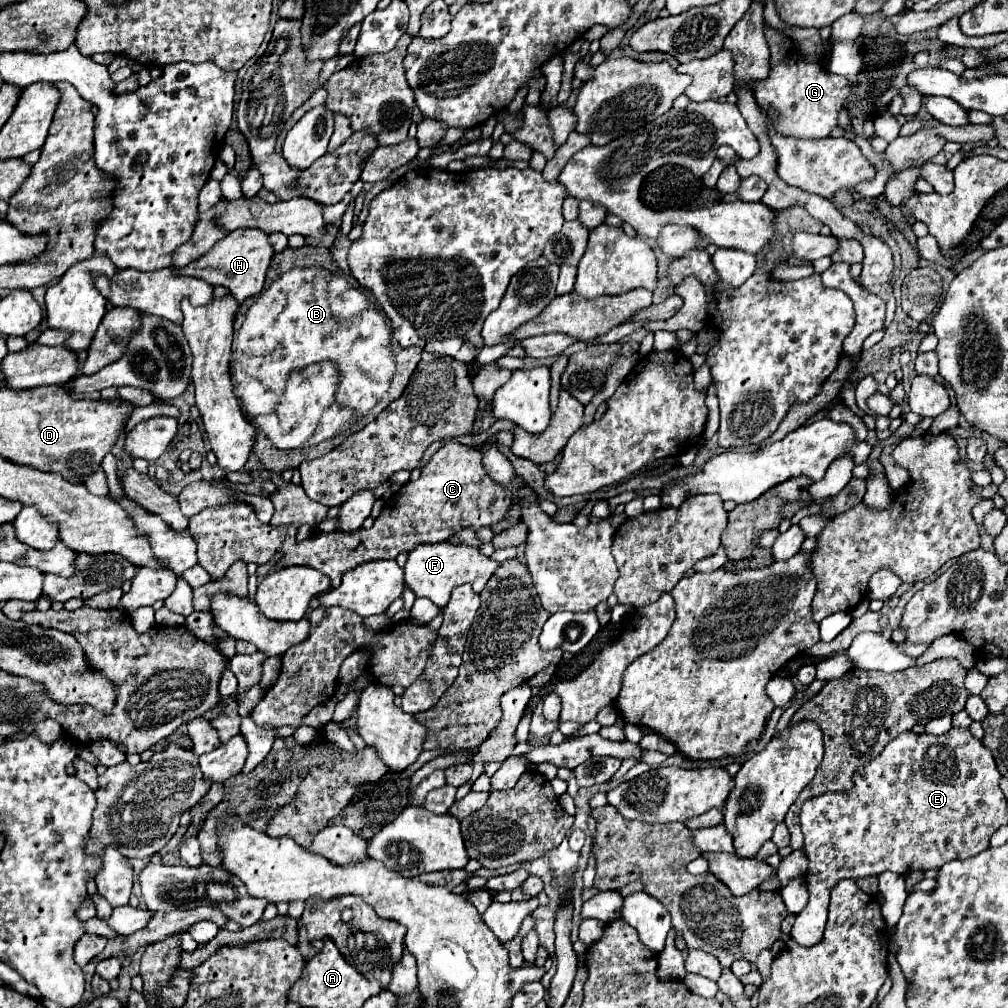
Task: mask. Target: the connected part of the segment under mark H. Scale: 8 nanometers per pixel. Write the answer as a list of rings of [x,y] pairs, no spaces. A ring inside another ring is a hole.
[[[234,230],[226,238],[214,244],[210,252],[206,252],[202,258],[190,262],[184,268],[174,270],[178,276],[196,276],[206,280],[212,286],[224,286],[230,290],[230,294],[242,302],[250,296],[256,296],[264,286],[264,276],[270,266],[270,260],[274,256],[272,246],[268,244],[268,234],[262,230]]]

